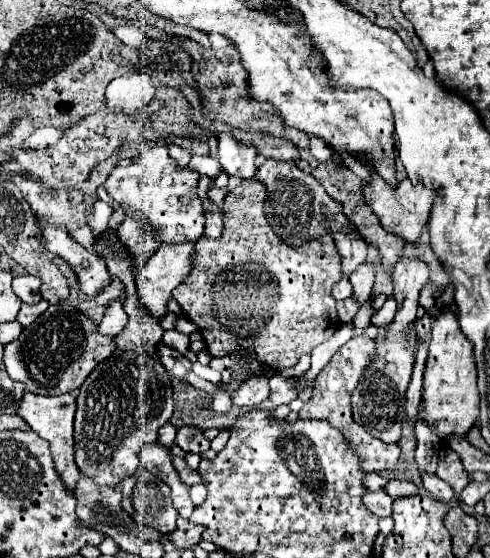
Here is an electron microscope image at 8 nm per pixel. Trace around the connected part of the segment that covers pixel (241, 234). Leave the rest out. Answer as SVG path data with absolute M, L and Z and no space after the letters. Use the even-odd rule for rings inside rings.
M255 178L251 182L239 182L237 186L229 188L221 204L225 230L219 238L219 246L193 248L191 272L187 276L187 282L175 288L173 300L183 308L185 316L193 324L197 324L211 356L221 358L235 352L255 352L255 358L259 362L267 364L273 370L285 370L295 366L303 354L311 354L317 344L331 338L339 328L335 298L331 296L333 284L341 280L339 252L333 236L317 238L315 242L307 242L299 248L287 246L277 238L271 226L267 226L263 204L265 186ZM247 262L259 264L261 270L245 270L245 266L249 266Z

